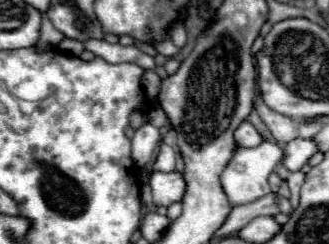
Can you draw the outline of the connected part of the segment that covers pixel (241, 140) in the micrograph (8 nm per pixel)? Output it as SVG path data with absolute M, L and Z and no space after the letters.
M243 121L235 131L235 141L239 147L257 147L263 141L263 135L249 121Z

